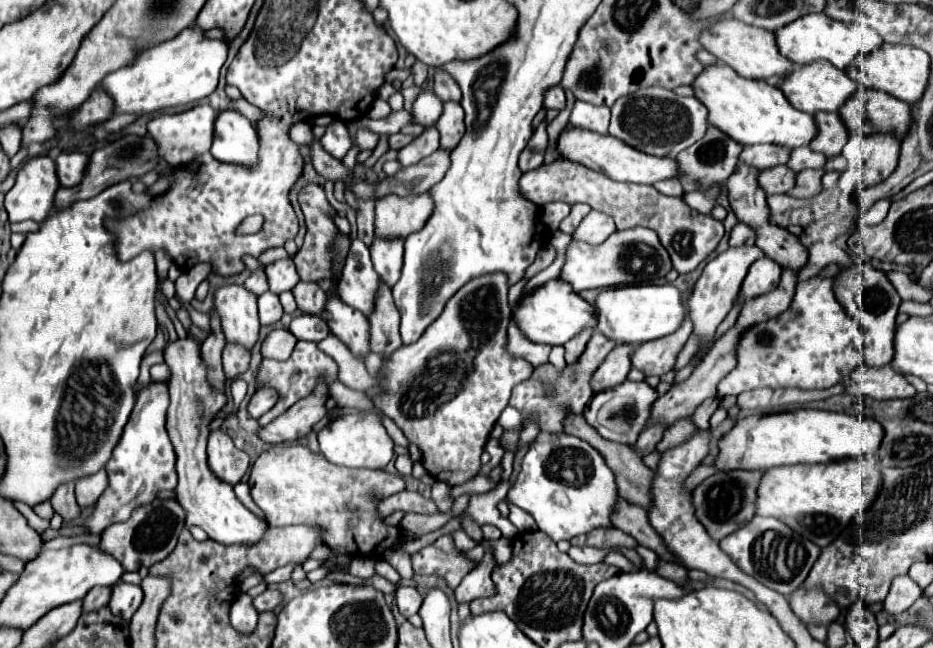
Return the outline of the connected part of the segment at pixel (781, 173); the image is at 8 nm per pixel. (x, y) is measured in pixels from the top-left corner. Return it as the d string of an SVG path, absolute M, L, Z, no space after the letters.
M779 165L775 169L761 171L757 177L757 183L765 191L765 195L787 193L795 185L795 173L791 169L785 169L785 165Z

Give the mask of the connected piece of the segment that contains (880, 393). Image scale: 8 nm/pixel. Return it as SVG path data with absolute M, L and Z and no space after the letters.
M859 365L847 383L847 393L851 395L867 395L873 399L907 399L917 391L901 373L895 373L891 367L871 369L867 365Z

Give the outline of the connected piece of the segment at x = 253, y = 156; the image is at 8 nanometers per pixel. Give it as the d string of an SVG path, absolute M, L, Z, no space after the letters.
M223 111L215 121L211 155L217 161L255 167L259 159L259 135L247 117L237 111Z

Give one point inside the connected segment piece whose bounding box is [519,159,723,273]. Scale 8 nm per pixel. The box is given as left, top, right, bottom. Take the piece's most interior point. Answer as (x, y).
(688, 240)

